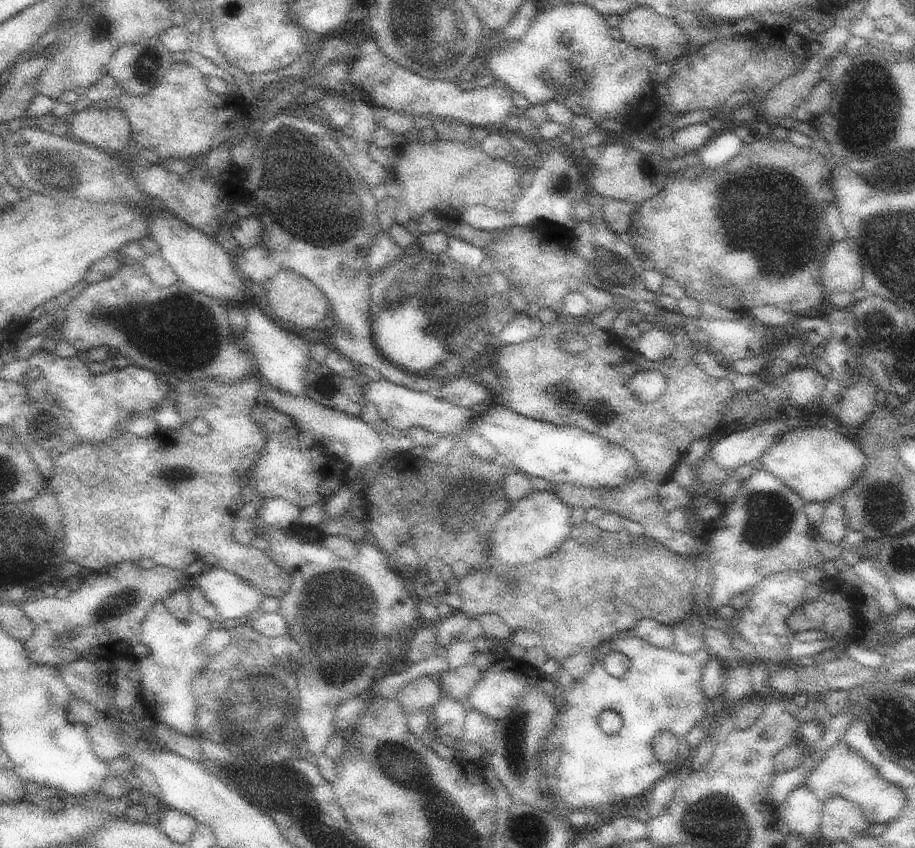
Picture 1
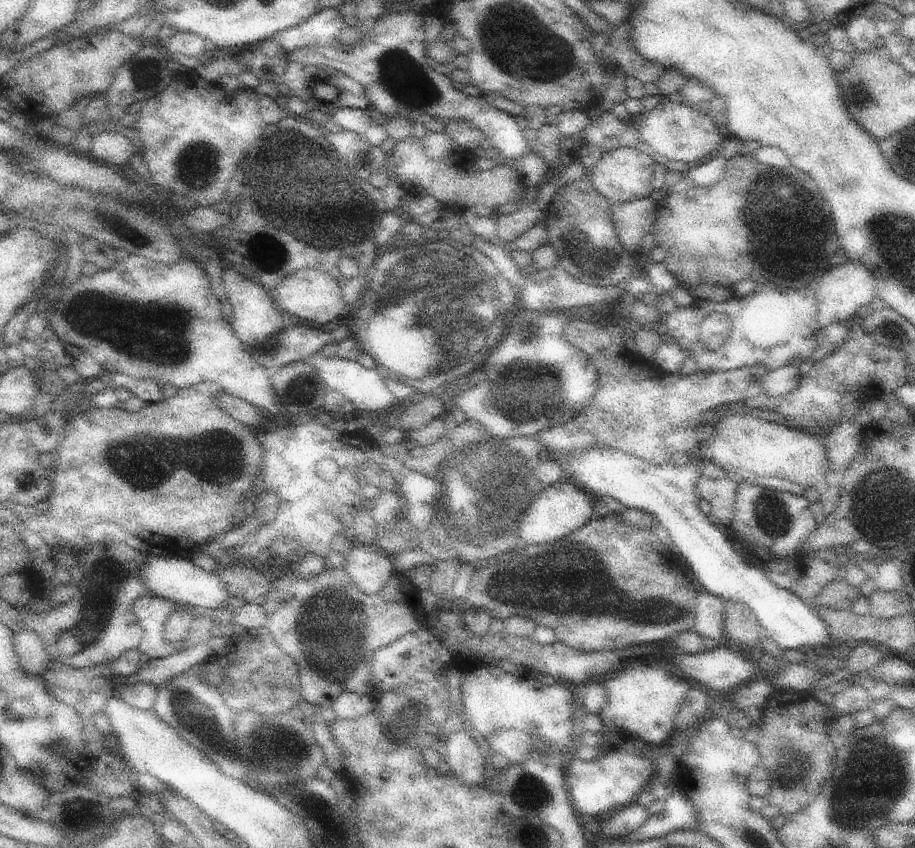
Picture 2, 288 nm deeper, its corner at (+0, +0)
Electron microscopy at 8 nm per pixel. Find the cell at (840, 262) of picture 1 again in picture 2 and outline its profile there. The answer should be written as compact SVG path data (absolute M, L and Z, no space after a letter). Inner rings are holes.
M851 260L843 262L841 266L831 268L817 286L815 292L817 298L817 308L819 308L819 326L825 330L829 324L837 324L849 318L855 318L857 312L865 306L877 306L877 288L875 288L875 278L863 268L863 264L855 264Z

